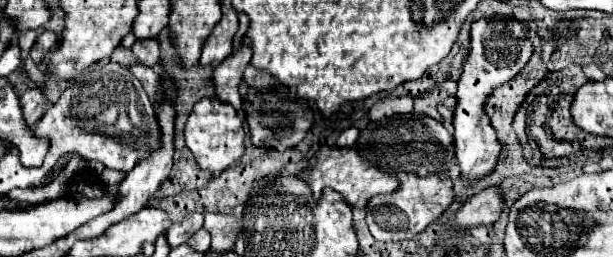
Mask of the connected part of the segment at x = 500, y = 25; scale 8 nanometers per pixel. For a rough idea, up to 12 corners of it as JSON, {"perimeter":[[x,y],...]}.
{"perimeter":[[479,19],[453,117],[463,179],[493,173],[501,145],[483,103],[531,57],[527,29]]}

